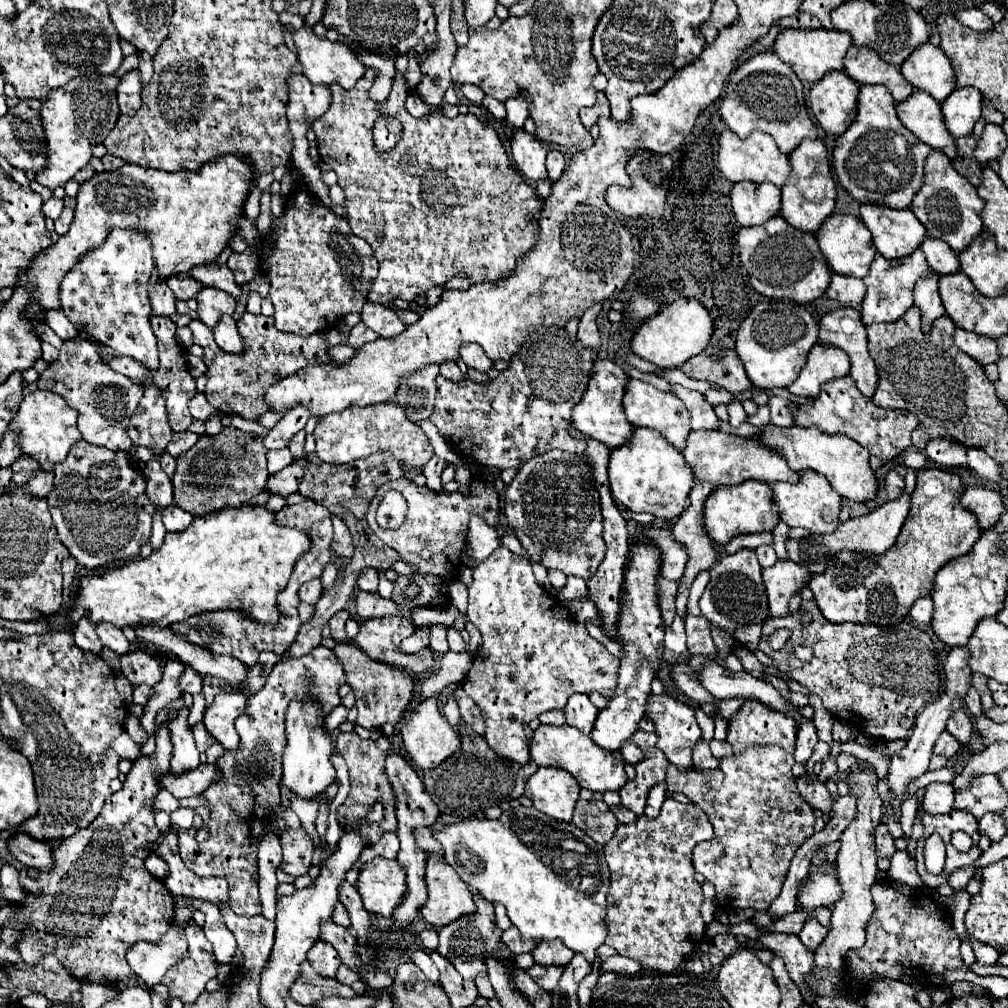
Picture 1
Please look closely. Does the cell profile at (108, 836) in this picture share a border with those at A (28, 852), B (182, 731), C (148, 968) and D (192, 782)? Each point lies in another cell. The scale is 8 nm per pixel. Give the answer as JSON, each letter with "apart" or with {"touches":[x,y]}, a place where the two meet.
{"A":{"touches":[48,870]},"B":{"touches":[170,739]},"C":{"touches":[150,941]},"D":{"touches":[160,776]}}

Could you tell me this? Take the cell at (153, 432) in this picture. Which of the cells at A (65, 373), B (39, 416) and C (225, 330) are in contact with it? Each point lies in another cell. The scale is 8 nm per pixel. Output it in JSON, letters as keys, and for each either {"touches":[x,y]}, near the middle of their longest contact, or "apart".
{"A":{"touches":[131,416]},"B":"apart","C":"apart"}

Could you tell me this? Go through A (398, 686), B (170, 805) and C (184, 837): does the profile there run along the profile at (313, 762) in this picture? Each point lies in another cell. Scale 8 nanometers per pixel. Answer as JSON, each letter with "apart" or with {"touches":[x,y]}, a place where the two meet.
{"A":"apart","B":"apart","C":{"touches":[284,727]}}

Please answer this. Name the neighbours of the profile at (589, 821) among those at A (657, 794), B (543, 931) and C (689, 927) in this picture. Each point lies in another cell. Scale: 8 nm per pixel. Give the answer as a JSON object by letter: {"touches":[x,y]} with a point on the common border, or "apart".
{"A":"apart","B":{"touches":[586,834]},"C":{"touches":[613,834]}}

